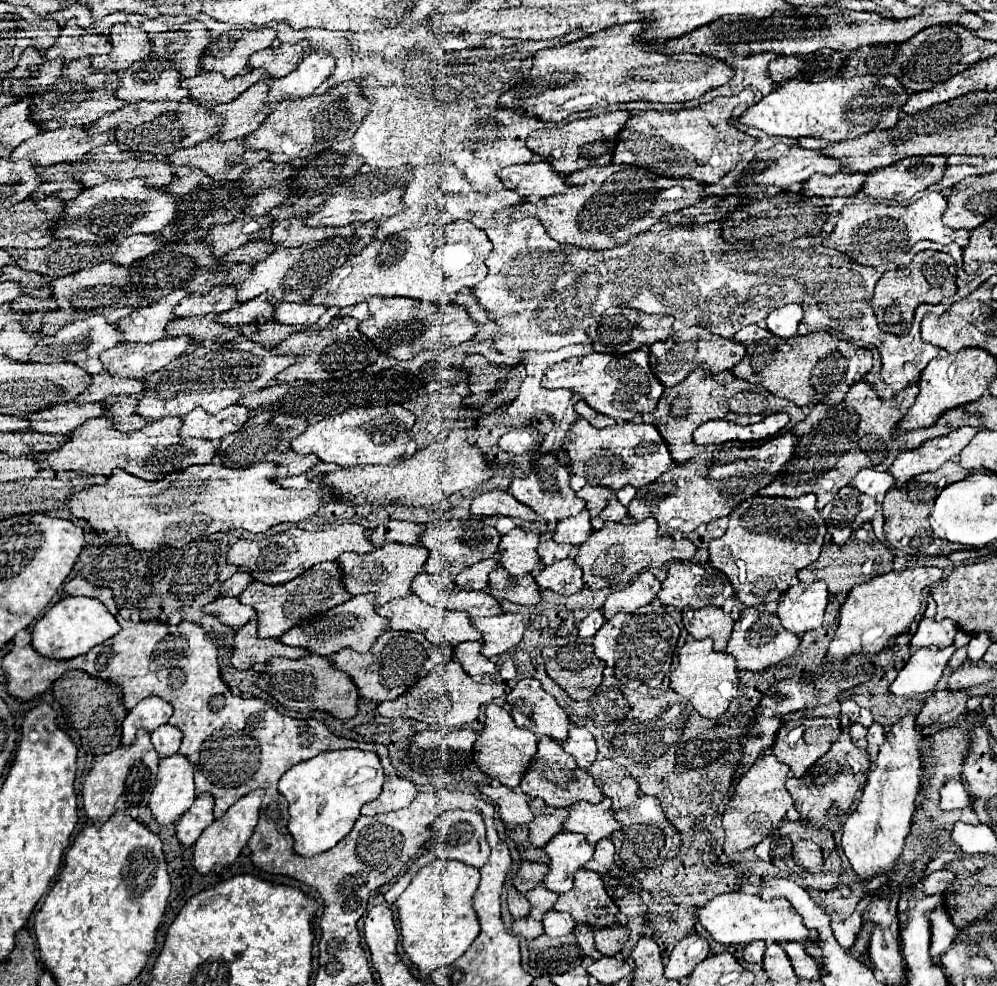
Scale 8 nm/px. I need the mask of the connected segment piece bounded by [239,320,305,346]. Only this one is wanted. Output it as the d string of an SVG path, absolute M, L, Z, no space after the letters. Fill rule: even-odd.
M273 320L265 322L265 324L247 324L239 328L239 334L245 336L247 340L253 340L261 346L273 346L279 344L283 338L291 336L293 332L305 330L301 326L285 326L285 324L275 324Z

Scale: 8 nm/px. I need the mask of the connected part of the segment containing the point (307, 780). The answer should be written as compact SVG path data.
M361 750L323 752L287 770L279 780L279 792L289 802L287 830L293 836L295 854L311 858L331 850L351 832L361 806L381 794L383 782L383 766L377 754Z

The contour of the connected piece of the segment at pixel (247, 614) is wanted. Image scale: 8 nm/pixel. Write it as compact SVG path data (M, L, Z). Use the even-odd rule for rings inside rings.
M217 598L215 602L207 604L207 608L203 608L203 612L213 614L221 624L231 626L233 630L241 628L255 616L255 610L251 606L239 604L237 598Z

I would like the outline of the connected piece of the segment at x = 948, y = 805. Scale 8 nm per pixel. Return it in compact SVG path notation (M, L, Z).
M949 778L941 792L939 792L939 808L945 812L951 810L963 810L963 808L973 808L975 798L971 798L967 786L959 778Z

